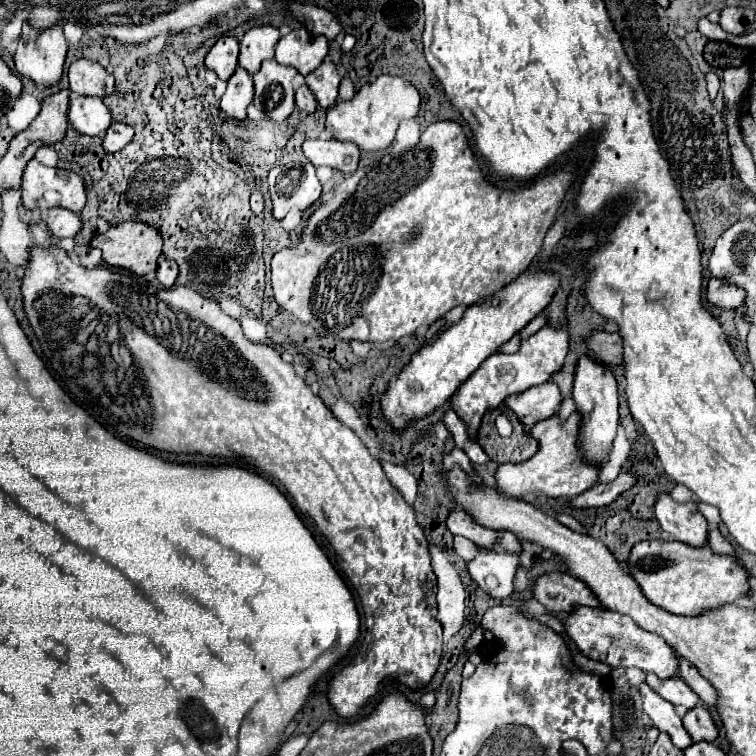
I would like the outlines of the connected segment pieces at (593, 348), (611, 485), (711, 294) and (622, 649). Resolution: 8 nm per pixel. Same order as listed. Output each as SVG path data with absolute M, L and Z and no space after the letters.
M600 330L590 332L590 336L586 338L586 348L602 364L608 364L608 366L622 364L620 336L616 332L614 334L606 334L606 332L600 332Z
M620 472L616 480L606 482L606 484L594 484L590 490L584 494L568 500L570 510L586 510L586 508L598 508L598 506L608 506L618 498L624 490L632 488L636 478L630 472Z
M710 278L710 284L706 288L706 298L710 304L716 304L722 308L738 308L746 300L746 294L744 294L744 288L736 284Z
M574 606L572 612L558 614L558 618L564 624L566 636L576 644L578 652L590 660L610 664L612 668L636 666L642 672L654 672L658 678L676 674L676 652L668 648L668 644L658 634L642 630L630 616L618 614L604 606Z

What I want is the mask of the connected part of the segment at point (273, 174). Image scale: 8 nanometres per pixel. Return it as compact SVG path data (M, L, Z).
M310 162L296 166L276 166L268 174L274 218L284 218L292 208L306 210L320 196L320 180Z

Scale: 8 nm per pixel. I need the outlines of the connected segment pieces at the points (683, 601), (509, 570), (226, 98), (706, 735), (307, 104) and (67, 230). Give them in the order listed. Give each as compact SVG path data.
M644 540L630 550L628 568L632 572L632 578L642 588L644 596L652 604L656 604L656 606L660 606L660 608L664 608L672 614L686 614L686 616L696 614L696 612L702 612L704 608L714 608L714 606L722 606L726 602L732 602L732 600L736 600L738 596L744 596L750 590L748 572L734 558L714 554L708 546L692 548L692 546L686 546L686 544L680 544L680 542Z
M478 548L478 554L466 564L472 580L492 598L506 598L512 594L512 580L518 568L518 558L508 552L492 552Z
M236 68L232 78L228 80L228 88L220 100L220 108L226 116L234 120L244 120L246 118L246 108L252 104L254 96L254 86L252 86L252 76L244 72L244 68Z
M696 706L696 708L688 710L684 714L682 722L684 722L684 728L692 736L694 742L700 742L700 740L714 742L718 736L718 730L710 718L710 712L704 706Z
M300 86L296 90L296 106L300 112L306 112L306 114L312 114L318 108L318 102L308 86Z
M52 208L46 220L54 238L74 238L82 228L82 216L68 208Z

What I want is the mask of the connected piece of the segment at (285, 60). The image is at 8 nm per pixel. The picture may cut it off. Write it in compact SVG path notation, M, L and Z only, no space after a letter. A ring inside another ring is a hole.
M306 28L292 30L282 36L276 44L276 60L284 66L296 68L302 76L320 66L322 58L328 54L328 40L316 36Z

